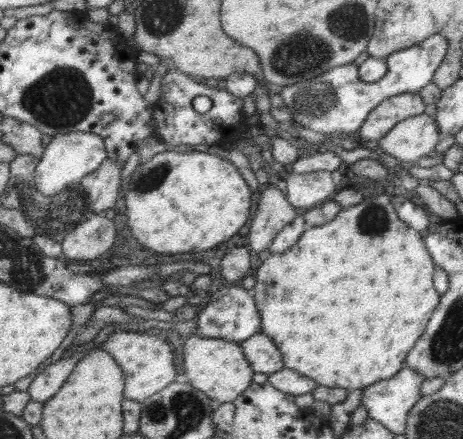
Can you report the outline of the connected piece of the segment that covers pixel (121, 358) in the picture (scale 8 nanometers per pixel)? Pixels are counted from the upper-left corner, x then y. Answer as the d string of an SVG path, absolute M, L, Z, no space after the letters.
M118 330L112 332L102 345L105 351L108 351L108 354L112 355L112 358L124 370L124 378L126 378L124 399L133 399L141 403L170 383L181 379L178 375L178 363L176 363L178 361L176 347L164 337Z

